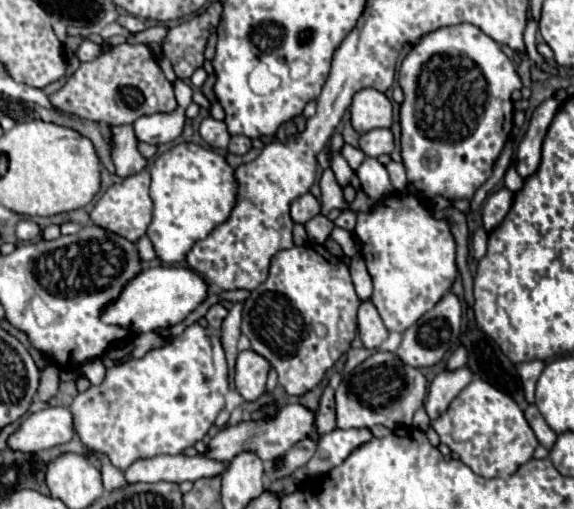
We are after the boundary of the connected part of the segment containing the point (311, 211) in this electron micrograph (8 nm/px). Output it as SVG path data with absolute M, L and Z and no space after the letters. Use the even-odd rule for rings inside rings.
M310 192L304 194L304 196L300 196L300 198L296 200L296 204L298 204L300 212L290 214L290 216L292 216L292 220L298 222L298 224L306 224L310 218L314 218L316 214L320 214L320 202L318 202Z

